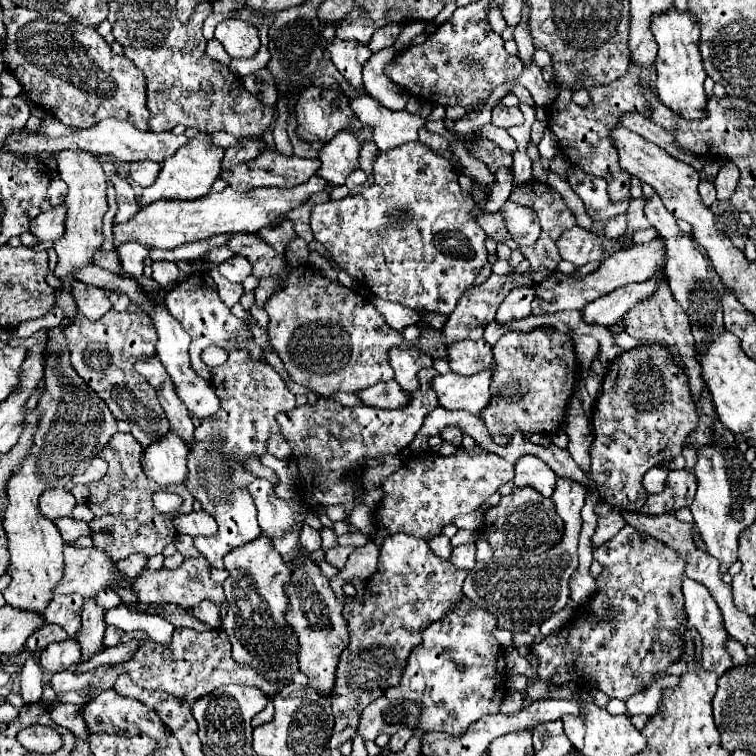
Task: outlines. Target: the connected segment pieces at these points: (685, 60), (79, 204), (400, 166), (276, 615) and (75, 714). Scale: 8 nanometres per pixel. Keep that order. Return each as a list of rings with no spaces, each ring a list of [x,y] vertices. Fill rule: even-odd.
[[[676,7],[668,9],[668,13],[662,13],[660,17],[652,19],[652,33],[658,43],[658,57],[656,57],[656,89],[658,97],[664,105],[668,105],[672,111],[678,111],[684,119],[700,119],[704,117],[704,105],[706,105],[706,93],[704,93],[704,67],[702,57],[698,49],[700,41],[700,23],[692,17],[692,13],[678,11]]]
[[[60,151],[56,155],[58,159],[58,173],[60,179],[68,185],[68,195],[66,195],[66,231],[62,235],[62,239],[58,239],[54,243],[54,249],[58,253],[58,265],[54,269],[54,275],[62,281],[62,287],[54,291],[54,307],[60,307],[66,313],[68,323],[72,323],[78,315],[76,309],[76,301],[72,301],[72,285],[76,283],[76,279],[72,277],[72,273],[76,269],[82,269],[84,265],[92,263],[92,253],[96,253],[96,249],[102,245],[104,241],[104,233],[102,233],[102,217],[108,211],[106,205],[106,177],[102,171],[100,161],[86,153],[86,151]]]
[[[410,141],[396,149],[380,151],[374,159],[374,185],[362,193],[338,201],[314,205],[310,227],[332,255],[332,259],[374,295],[402,303],[416,311],[434,311],[450,315],[466,291],[488,263],[484,247],[486,233],[472,217],[476,207],[472,195],[458,183],[458,173],[444,157],[432,153],[424,143]]]
[[[258,537],[250,545],[242,545],[224,557],[224,565],[230,577],[224,581],[224,593],[228,599],[228,615],[222,619],[222,629],[232,643],[232,657],[250,665],[258,673],[264,673],[268,681],[282,681],[280,675],[294,675],[298,671],[296,657],[296,633],[288,629],[284,613],[288,611],[288,597],[284,587],[290,581],[290,569],[282,557],[272,549],[268,537]]]
[[[52,703],[52,713],[54,713],[54,723],[68,727],[74,735],[78,735],[80,739],[88,739],[88,731],[82,719],[82,707],[78,705],[68,705],[68,703]]]

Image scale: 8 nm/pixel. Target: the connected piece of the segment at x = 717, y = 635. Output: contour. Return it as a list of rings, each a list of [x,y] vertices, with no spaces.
[[[684,579],[682,587],[686,597],[688,623],[690,627],[698,629],[702,637],[702,665],[716,675],[724,675],[732,667],[732,659],[724,649],[728,633],[722,625],[722,613],[700,581]]]

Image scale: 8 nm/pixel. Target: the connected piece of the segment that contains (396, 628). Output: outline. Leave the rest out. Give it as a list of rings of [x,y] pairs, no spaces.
[[[404,533],[390,535],[382,549],[380,549],[380,561],[378,561],[378,571],[370,577],[368,589],[364,591],[364,599],[348,599],[344,605],[344,619],[348,623],[350,631],[350,643],[340,655],[340,663],[336,669],[336,685],[332,691],[332,713],[334,713],[334,731],[328,741],[328,747],[340,747],[342,743],[350,741],[356,735],[356,725],[360,721],[360,713],[366,705],[370,705],[374,699],[384,695],[384,689],[394,687],[400,683],[406,659],[410,651],[422,641],[422,631],[444,617],[448,609],[454,609],[460,605],[462,585],[466,579],[468,571],[466,569],[456,569],[450,561],[444,561],[436,557],[428,543]]]

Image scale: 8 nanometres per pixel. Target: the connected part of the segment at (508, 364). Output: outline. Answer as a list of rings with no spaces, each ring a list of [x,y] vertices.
[[[550,327],[550,331],[534,329],[532,333],[508,331],[494,345],[494,361],[496,361],[496,369],[492,375],[492,381],[494,381],[492,399],[486,405],[486,409],[480,413],[480,417],[486,421],[486,427],[492,439],[498,445],[508,445],[516,431],[542,433],[542,435],[550,435],[558,431],[564,423],[566,403],[574,393],[576,381],[580,381],[580,367],[574,351],[574,341],[570,339],[570,335],[558,331],[556,327]]]

